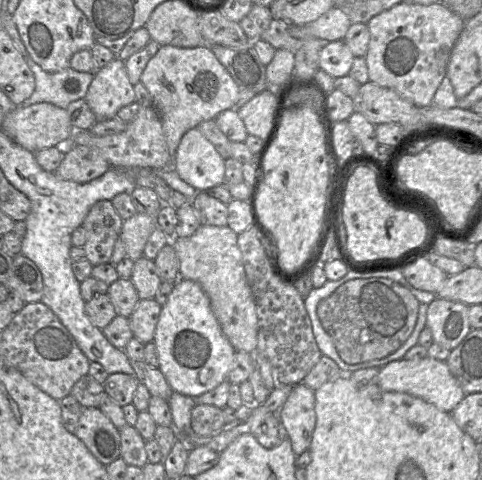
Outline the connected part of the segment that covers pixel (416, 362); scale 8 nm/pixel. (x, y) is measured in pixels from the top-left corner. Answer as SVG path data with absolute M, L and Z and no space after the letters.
M425 357L422 359L400 359L380 368L378 386L384 391L402 392L423 399L439 410L450 413L465 397L456 378L451 374L446 361Z

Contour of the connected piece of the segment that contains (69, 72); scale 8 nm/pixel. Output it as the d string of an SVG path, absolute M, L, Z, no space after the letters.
M22 51L19 52L26 60L35 77L34 92L23 105L47 102L66 109L71 102L85 99L94 74L79 72L70 67L57 72L48 72L43 70Z

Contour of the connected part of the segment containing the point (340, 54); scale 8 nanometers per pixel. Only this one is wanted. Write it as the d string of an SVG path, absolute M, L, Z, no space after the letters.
M344 40L325 42L319 54L319 69L333 78L349 74L355 56Z

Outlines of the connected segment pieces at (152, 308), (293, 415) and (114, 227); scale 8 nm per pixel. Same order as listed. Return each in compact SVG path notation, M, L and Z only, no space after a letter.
M154 298L139 301L129 317L129 324L134 338L143 344L153 342L161 309L162 305Z
M299 383L291 388L289 396L278 411L278 418L290 441L294 454L300 455L309 449L313 431L316 425L314 391L304 383Z
M100 200L90 208L81 226L86 232L85 258L93 266L110 262L123 222L111 200Z

